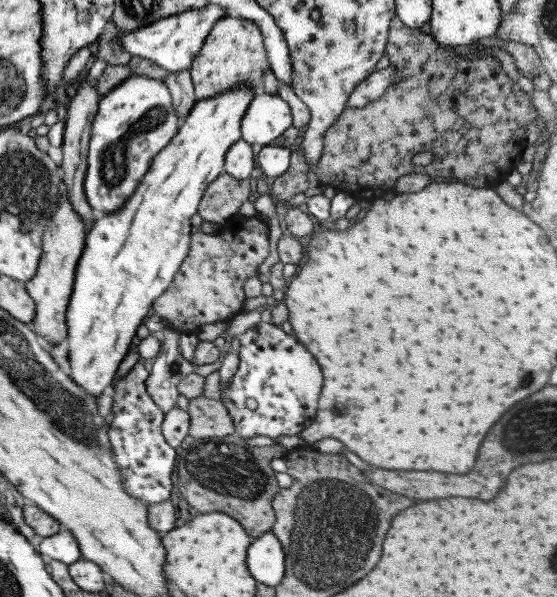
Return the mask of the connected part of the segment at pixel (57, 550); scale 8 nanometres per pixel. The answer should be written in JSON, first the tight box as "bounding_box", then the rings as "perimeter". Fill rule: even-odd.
{"bounding_box":[39,527,82,565],"perimeter":[[[62,527],[53,536],[43,537],[39,554],[47,560],[58,560],[68,565],[79,561],[82,556],[74,534]]]}

